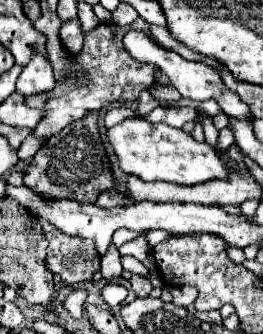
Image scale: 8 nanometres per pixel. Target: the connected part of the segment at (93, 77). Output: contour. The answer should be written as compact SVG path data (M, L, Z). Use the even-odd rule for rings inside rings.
M138 17L128 27L118 27L114 23L110 23L110 25L102 23L96 29L84 33L84 49L76 57L76 61L78 61L76 71L82 71L88 77L88 81L84 85L80 85L74 75L68 75L64 83L60 83L60 85L56 85L56 89L52 89L52 93L38 93L36 97L26 97L26 103L30 107L44 107L46 109L44 119L34 129L36 137L54 135L60 129L64 129L66 125L70 125L72 121L82 119L86 113L106 109L114 101L136 101L140 91L150 89L154 85L156 67L136 61L132 55L128 55L128 51L122 45L124 33L128 33L132 29L148 33L148 37L152 37L150 25L142 17Z

